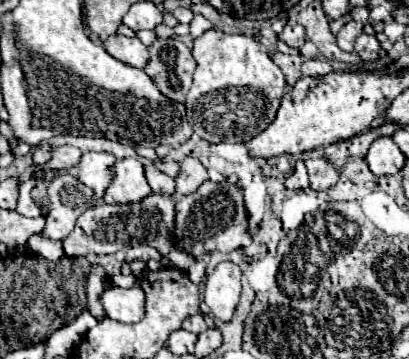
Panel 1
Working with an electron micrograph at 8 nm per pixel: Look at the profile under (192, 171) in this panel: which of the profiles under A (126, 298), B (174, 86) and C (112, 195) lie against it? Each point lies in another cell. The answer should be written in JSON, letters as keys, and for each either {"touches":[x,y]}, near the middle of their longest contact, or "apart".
{"A":"apart","B":"apart","C":"apart"}

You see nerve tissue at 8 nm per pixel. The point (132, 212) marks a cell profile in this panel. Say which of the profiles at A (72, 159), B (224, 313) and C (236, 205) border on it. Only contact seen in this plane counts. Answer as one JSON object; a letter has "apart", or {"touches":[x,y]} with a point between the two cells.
{"A":"apart","B":"apart","C":{"touches":[173,230]}}

